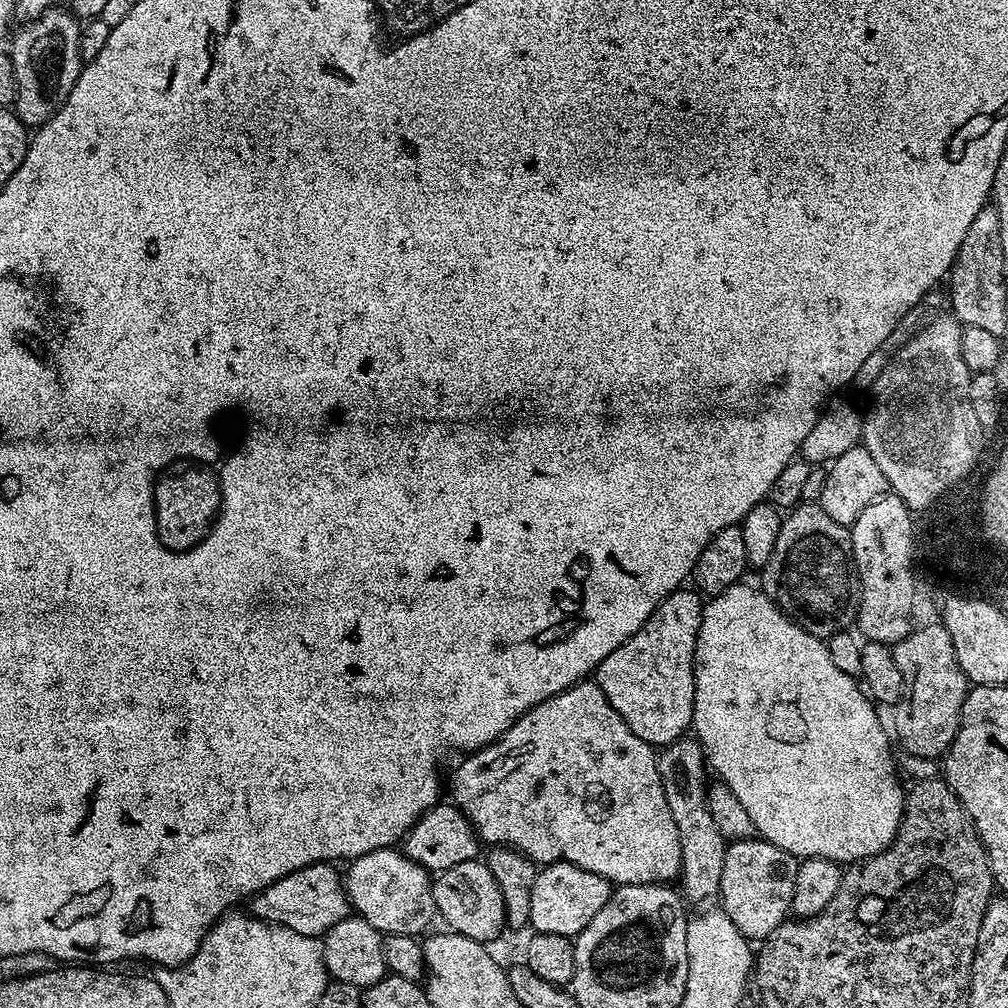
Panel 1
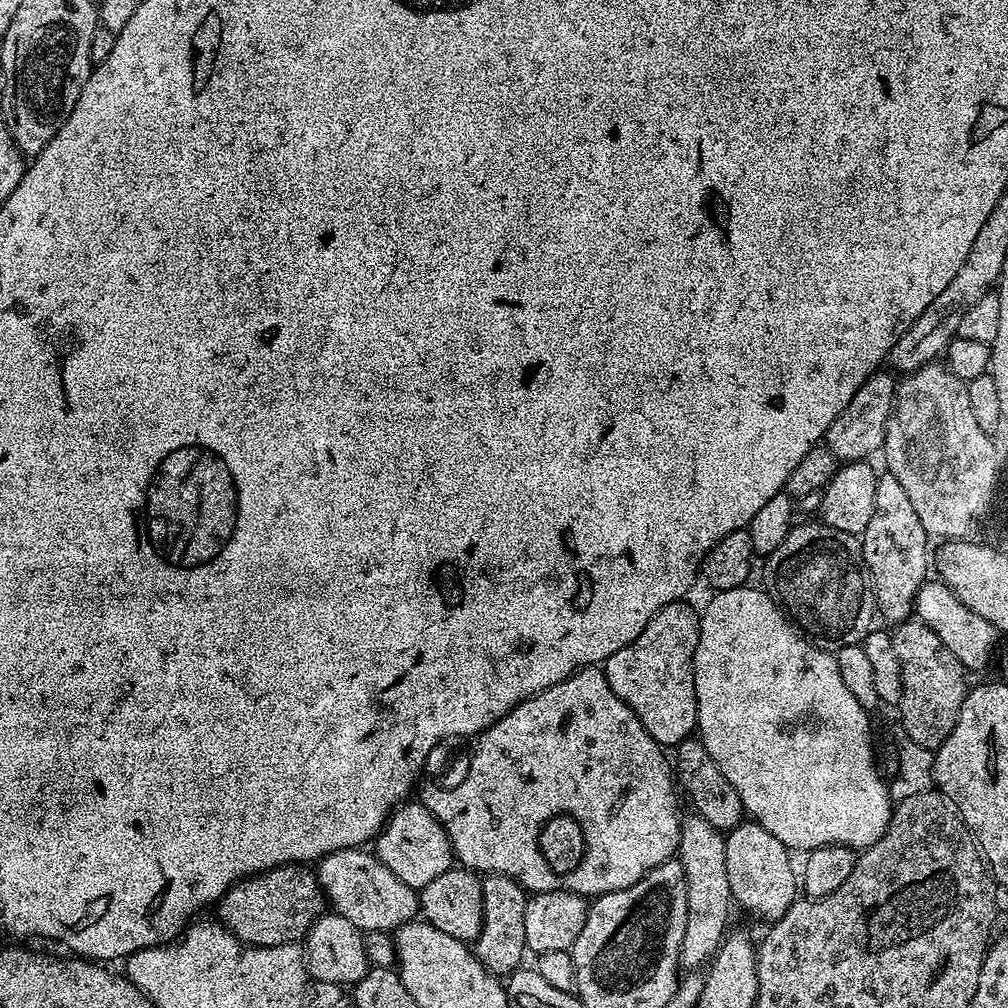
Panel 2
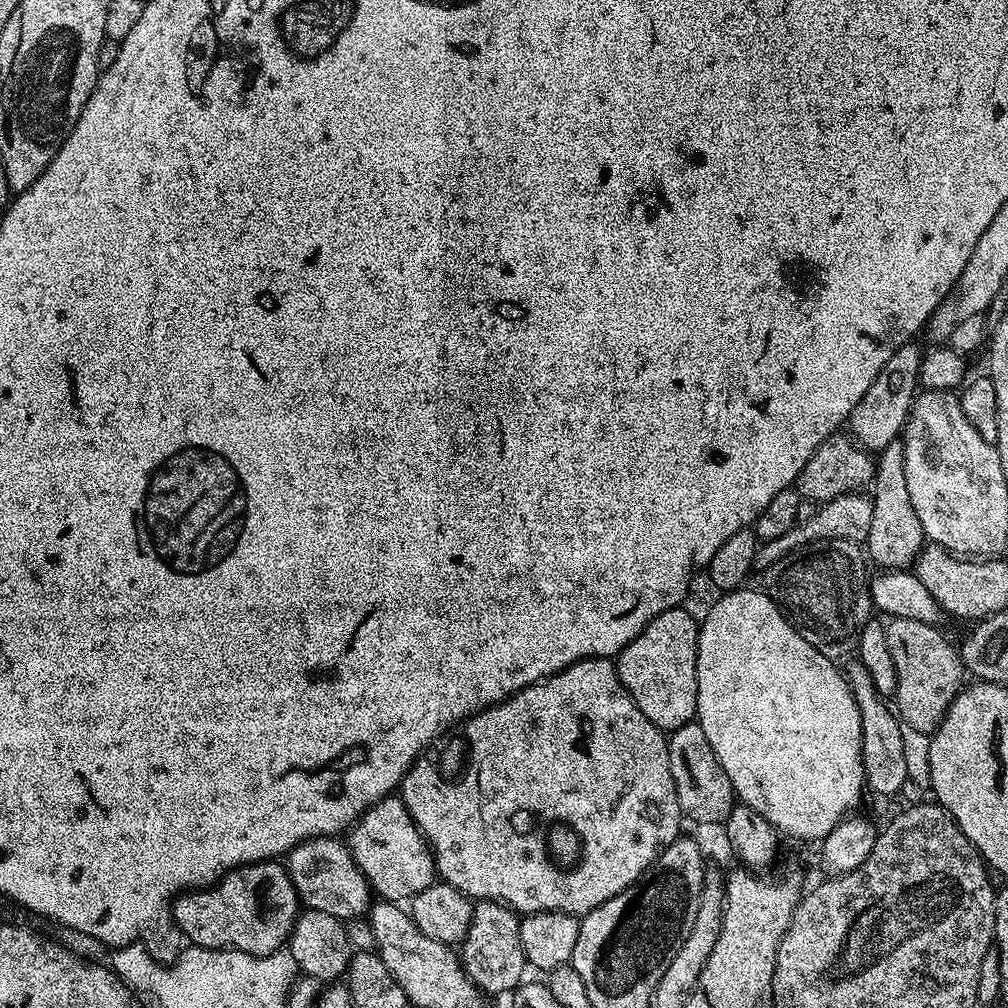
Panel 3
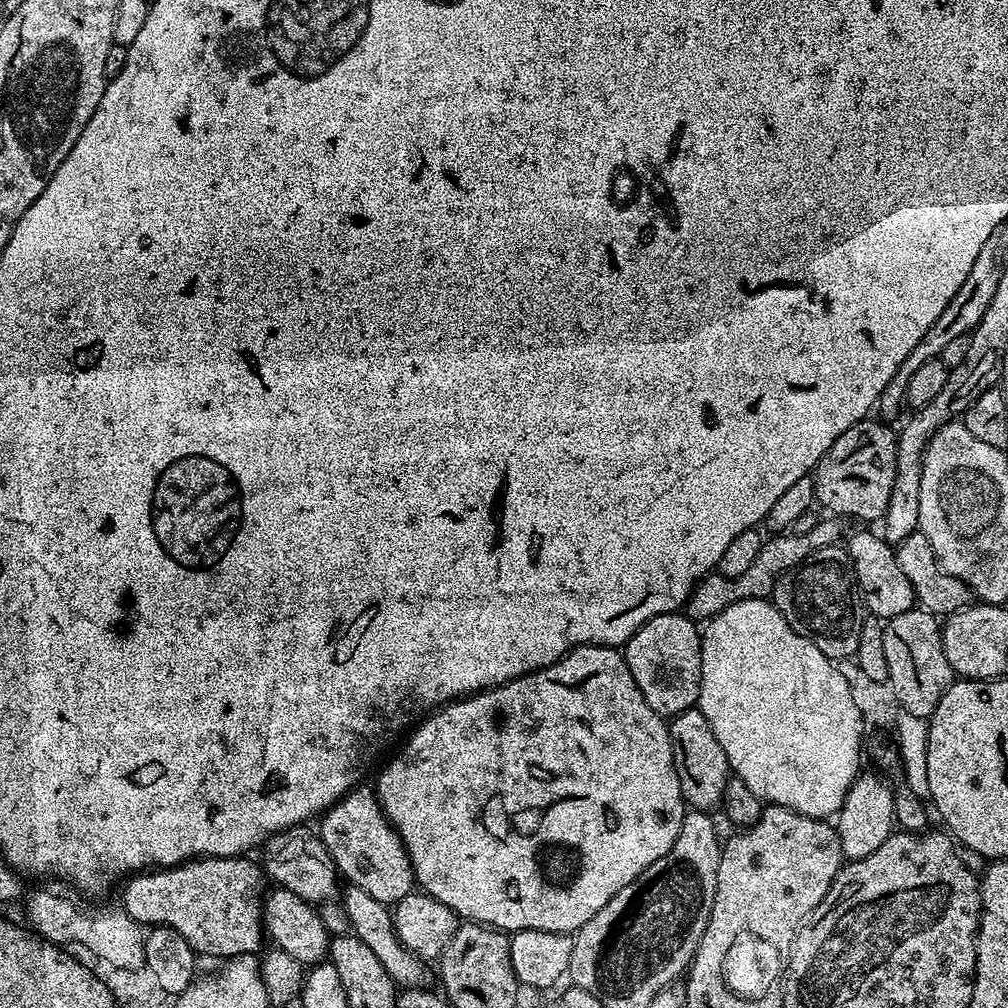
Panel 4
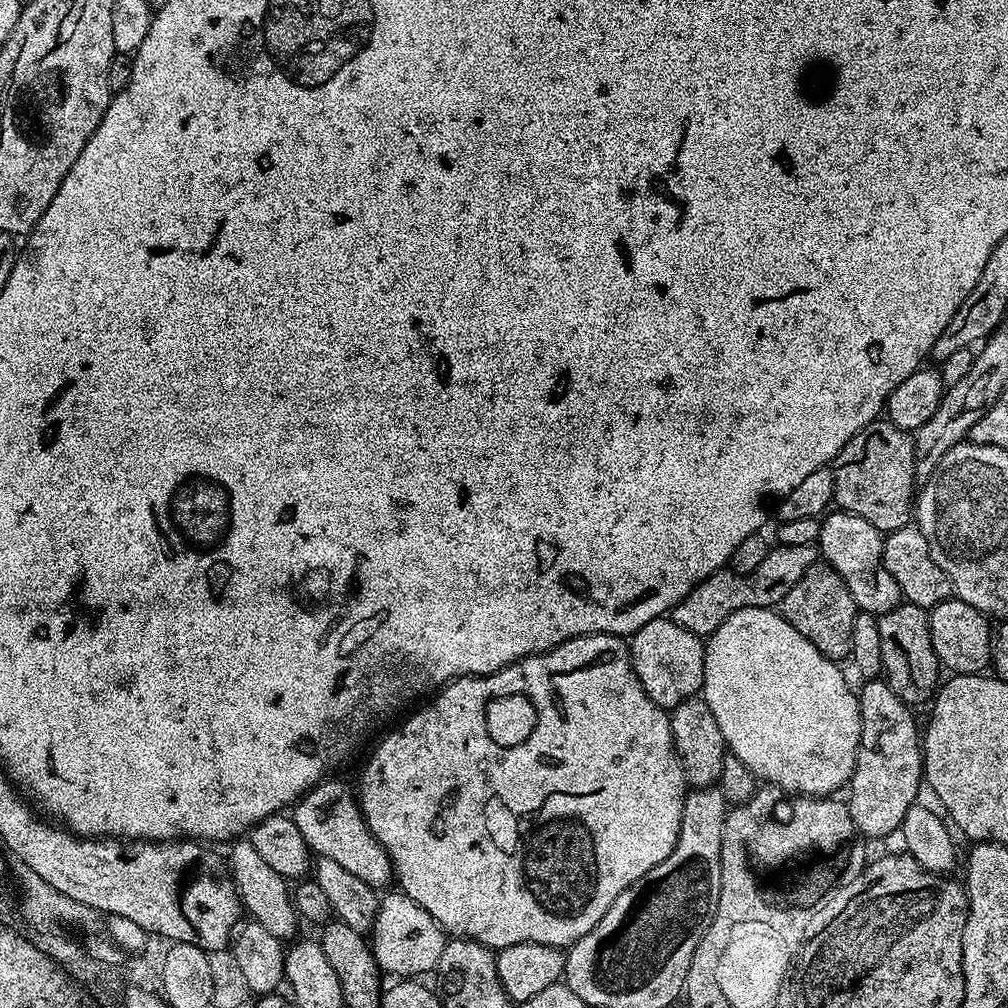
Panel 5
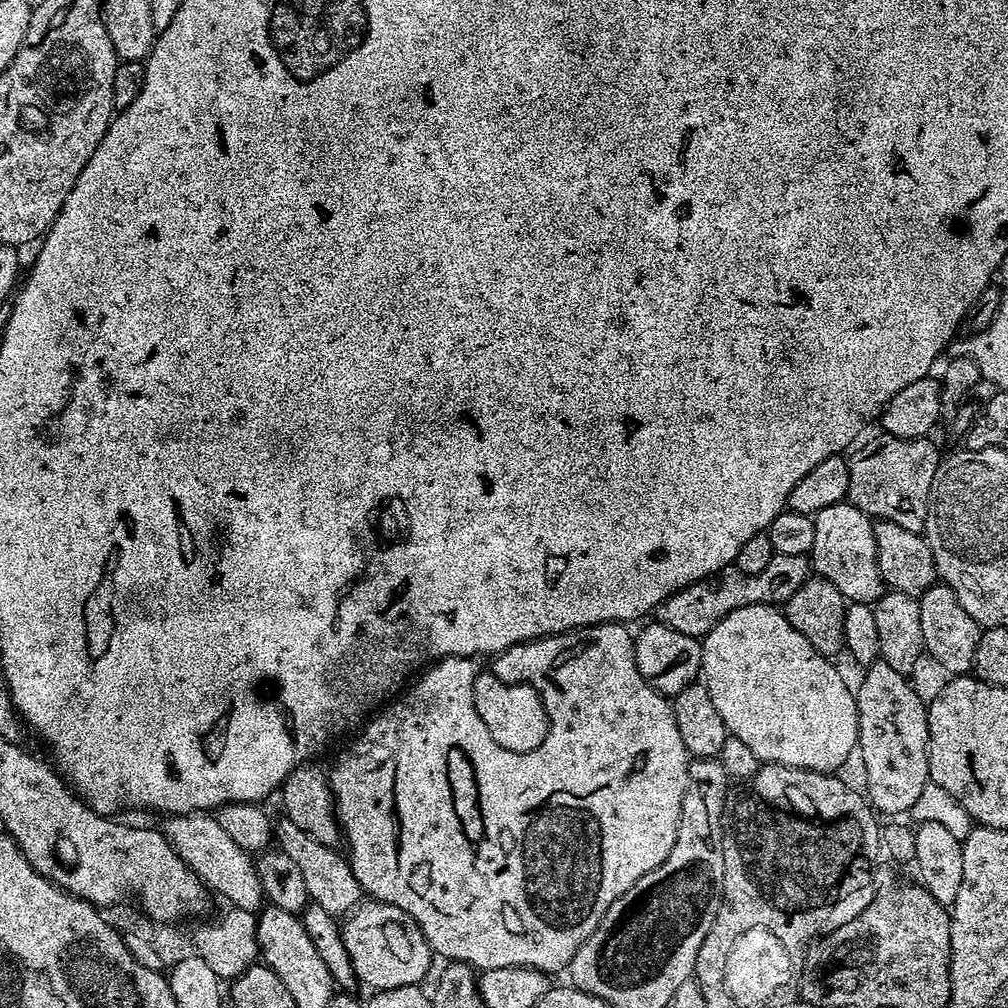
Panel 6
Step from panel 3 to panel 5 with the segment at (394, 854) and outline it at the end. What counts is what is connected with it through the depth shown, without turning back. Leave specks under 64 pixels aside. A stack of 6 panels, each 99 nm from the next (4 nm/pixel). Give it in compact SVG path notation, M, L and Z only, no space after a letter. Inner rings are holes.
M325 778L300 797L291 809L292 821L298 826L309 853L331 858L372 888L383 889L383 884L393 879L390 858L368 829L357 793L336 779Z

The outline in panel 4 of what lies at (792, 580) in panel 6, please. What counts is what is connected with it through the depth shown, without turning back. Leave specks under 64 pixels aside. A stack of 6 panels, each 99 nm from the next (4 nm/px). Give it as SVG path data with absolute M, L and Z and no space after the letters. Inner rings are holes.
M820 518L812 530L801 536L776 534L765 539L762 550L758 550L758 558L754 558L754 563L743 574L738 574L738 578L726 578L716 570L697 582L696 587L692 589L691 596L688 597L687 615L697 622L707 622L722 610L726 610L726 606L734 606L734 602L739 600L763 600L771 597L776 579L781 574L801 564L806 557L814 554L814 550L822 550L831 544L841 543L845 532L840 524L843 523L836 518ZM840 535L842 535L841 540Z

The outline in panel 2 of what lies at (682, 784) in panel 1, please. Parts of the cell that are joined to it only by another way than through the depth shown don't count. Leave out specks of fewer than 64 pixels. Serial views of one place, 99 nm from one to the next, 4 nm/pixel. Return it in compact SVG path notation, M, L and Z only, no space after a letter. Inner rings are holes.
M688 814L681 819L678 859L686 874L686 934L682 934L680 966L684 970L703 969L720 949L730 928L728 911L734 908L734 901L730 878L726 878L724 838L725 833L710 826L706 818Z

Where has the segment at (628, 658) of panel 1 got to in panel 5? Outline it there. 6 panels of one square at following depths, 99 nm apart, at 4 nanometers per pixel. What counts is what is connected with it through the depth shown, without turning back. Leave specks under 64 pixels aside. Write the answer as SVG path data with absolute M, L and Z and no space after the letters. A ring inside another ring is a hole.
M670 618L646 622L630 637L632 665L646 690L659 708L671 710L693 699L704 686L705 641Z

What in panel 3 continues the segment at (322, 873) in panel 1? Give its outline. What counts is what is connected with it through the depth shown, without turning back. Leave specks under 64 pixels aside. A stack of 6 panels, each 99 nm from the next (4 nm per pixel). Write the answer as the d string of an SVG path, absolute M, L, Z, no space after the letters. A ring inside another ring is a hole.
M259 860L256 864L243 864L240 868L231 869L212 887L189 890L177 896L172 906L173 918L189 945L197 948L233 948L251 956L281 951L287 945L301 911L300 896L288 877L288 869L276 860Z

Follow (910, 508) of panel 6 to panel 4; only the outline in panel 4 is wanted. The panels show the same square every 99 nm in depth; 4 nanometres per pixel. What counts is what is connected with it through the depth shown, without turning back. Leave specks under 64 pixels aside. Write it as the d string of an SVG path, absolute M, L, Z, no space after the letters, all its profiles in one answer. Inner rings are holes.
M879 419L860 420L846 434L842 434L822 454L816 463L812 485L816 491L815 503L825 508L825 513L836 518L853 516L856 520L883 521L886 506L890 502L890 490L894 490L896 473L896 437Z

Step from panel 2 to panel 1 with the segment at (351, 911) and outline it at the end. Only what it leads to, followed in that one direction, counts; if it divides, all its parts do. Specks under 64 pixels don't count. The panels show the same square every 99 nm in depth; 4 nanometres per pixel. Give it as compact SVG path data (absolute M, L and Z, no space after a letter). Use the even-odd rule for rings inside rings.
M395 847L374 850L370 854L362 854L347 865L348 873L343 873L344 888L348 892L348 902L353 913L359 914L363 920L370 922L380 933L389 936L423 937L429 931L432 919L437 919L438 913L432 886L433 877L417 860L411 860L403 851Z

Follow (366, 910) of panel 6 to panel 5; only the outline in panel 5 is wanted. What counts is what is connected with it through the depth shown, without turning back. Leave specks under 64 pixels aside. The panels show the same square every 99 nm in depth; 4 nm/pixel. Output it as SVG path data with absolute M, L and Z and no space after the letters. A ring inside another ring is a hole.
M399 890L385 891L380 896L380 910L370 929L370 947L381 973L393 972L396 978L420 978L423 972L431 973L446 943L446 933L439 922L426 914L418 902Z

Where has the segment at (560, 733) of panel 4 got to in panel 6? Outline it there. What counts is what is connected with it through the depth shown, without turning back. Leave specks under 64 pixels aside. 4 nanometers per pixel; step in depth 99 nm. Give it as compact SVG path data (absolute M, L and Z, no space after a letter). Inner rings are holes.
M620 622L591 624L588 628L573 628L556 636L515 644L491 657L490 672L493 675L504 683L531 685L545 706L548 733L542 744L528 753L514 753L491 740L490 731L475 710L472 687L478 673L477 661L466 656L446 656L435 661L412 689L409 687L387 707L377 711L363 725L359 733L361 736L341 754L340 761L330 771L338 823L346 844L348 840L346 859L352 865L354 878L358 878L361 893L373 900L398 906L398 910L406 910L437 957L445 956L445 961L457 964L470 964L476 970L518 966L549 974L560 972L563 968L565 971L586 938L594 934L606 910L610 910L610 906L614 906L614 902L618 902L618 898L622 898L622 894L626 894L626 890L630 890L642 874L650 874L650 870L662 866L662 862L670 858L674 838L678 838L690 753L682 742L682 734L678 734L678 722L674 722L669 697L654 691L646 678L642 678L634 658L636 642L633 633L628 633L624 628L627 627Z

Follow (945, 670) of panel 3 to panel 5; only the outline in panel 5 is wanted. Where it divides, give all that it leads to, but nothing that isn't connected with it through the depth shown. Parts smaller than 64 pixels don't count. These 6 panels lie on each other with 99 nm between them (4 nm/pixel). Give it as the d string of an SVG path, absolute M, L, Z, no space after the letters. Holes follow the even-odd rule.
M901 602L894 610L879 617L878 635L882 642L883 675L888 685L909 706L917 706L924 699L927 701L937 691L942 680L942 665L930 642L928 612L913 604Z

